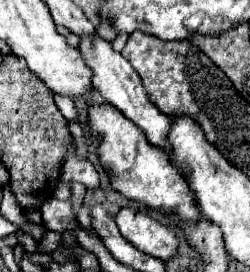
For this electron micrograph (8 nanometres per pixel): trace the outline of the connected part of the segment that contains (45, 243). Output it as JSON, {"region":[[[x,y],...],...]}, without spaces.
{"region":[[[46,230],[44,236],[42,236],[42,240],[38,242],[38,252],[40,254],[52,254],[60,246],[60,242],[62,242],[62,234]]]}

